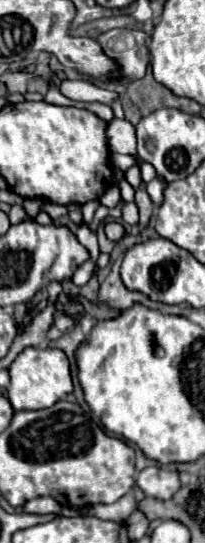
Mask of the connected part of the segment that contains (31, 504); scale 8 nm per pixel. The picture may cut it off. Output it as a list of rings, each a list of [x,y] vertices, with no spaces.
[[[37,497],[33,501],[27,501],[23,505],[27,513],[37,513],[37,515],[47,515],[47,513],[59,513],[61,505],[53,497]]]

